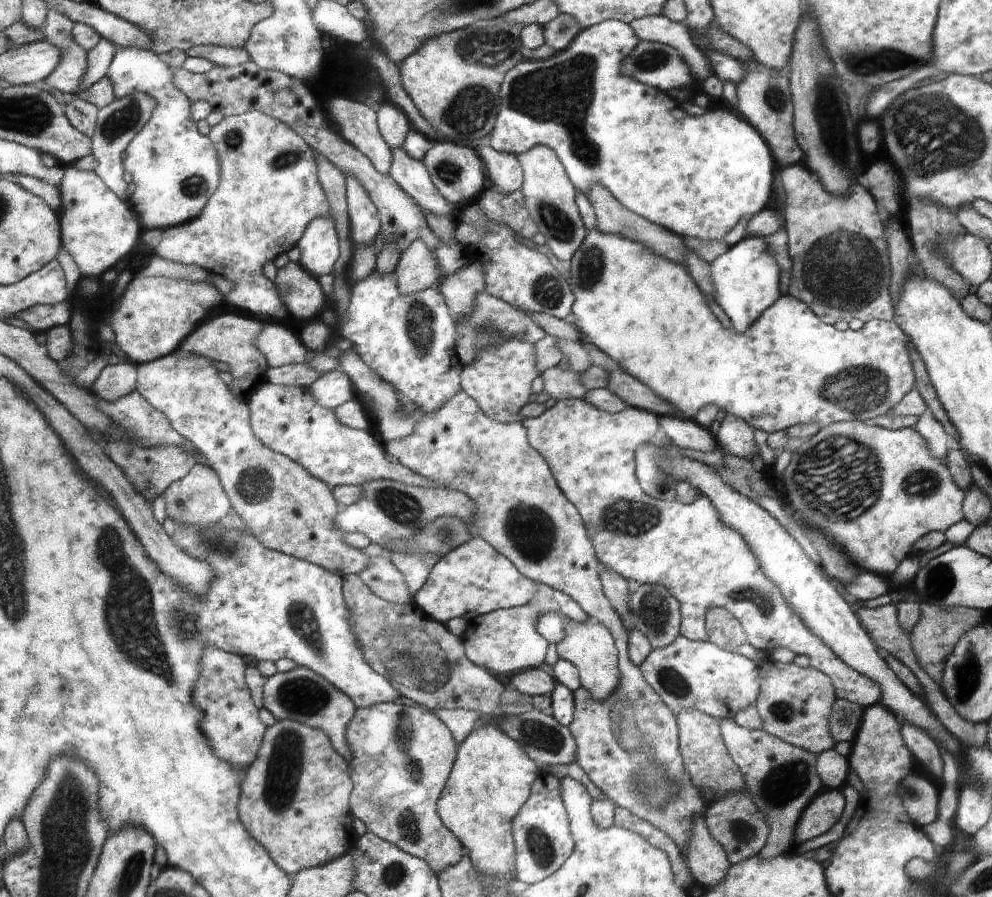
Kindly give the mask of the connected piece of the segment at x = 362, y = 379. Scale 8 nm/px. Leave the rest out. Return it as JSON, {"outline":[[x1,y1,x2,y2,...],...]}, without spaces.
{"outline":[[350,348,349,350,340,350,339,355,340,367,338,370,344,372,356,391,362,392,370,402,372,402,372,410,374,410,374,419,376,424,380,427,380,434,382,434,382,440,384,443,396,442,396,440,402,440,406,436,410,436,414,432,414,424,422,418,422,410,414,410,412,414,406,414,404,412,404,406,400,404,398,400,398,394,394,390,394,386,390,382,384,382,376,372,372,372,364,362,360,359,360,356]]}

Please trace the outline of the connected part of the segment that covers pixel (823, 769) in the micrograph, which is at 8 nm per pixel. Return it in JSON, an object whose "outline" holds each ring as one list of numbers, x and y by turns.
{"outline":[[834,749,817,756,816,772,823,782,824,789,842,790,847,784,847,777,850,773,848,758,842,757]]}

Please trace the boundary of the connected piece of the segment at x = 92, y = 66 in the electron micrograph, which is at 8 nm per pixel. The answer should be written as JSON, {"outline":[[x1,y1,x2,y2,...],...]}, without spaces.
{"outline":[[101,38,99,44,96,44,90,52,87,52,86,66,88,66,88,68,86,68,82,86,80,86,80,90,76,92,76,95,94,85,98,80,101,80,107,75,108,68,112,63,112,58,114,58,114,54,116,54,118,50,121,50,121,48]]}

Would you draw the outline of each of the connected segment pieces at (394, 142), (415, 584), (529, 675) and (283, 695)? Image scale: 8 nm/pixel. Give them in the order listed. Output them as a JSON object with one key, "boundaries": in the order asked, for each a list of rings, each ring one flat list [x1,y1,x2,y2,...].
{"boundaries":[[[390,101,384,102,377,111,377,126,380,136,391,150,402,148,408,132,412,129,408,116]],[[390,550,387,556,403,574,404,584,408,586,410,594,416,594,425,587,432,568,439,562,438,556,434,556,434,554,424,554,424,556,418,556,418,554,416,556,414,554,398,555,398,552]],[[526,669,514,674,508,681,516,686,516,689,532,698,533,696,551,696,556,688,556,682,552,678,549,669]],[[293,668,286,673,277,673,265,680,263,687,263,708,269,711,277,720,292,720,310,726,314,730,322,730,332,748,340,753,349,763,352,760,352,748,348,746,347,730,358,711,352,700,346,694,334,688,311,669]]]}

